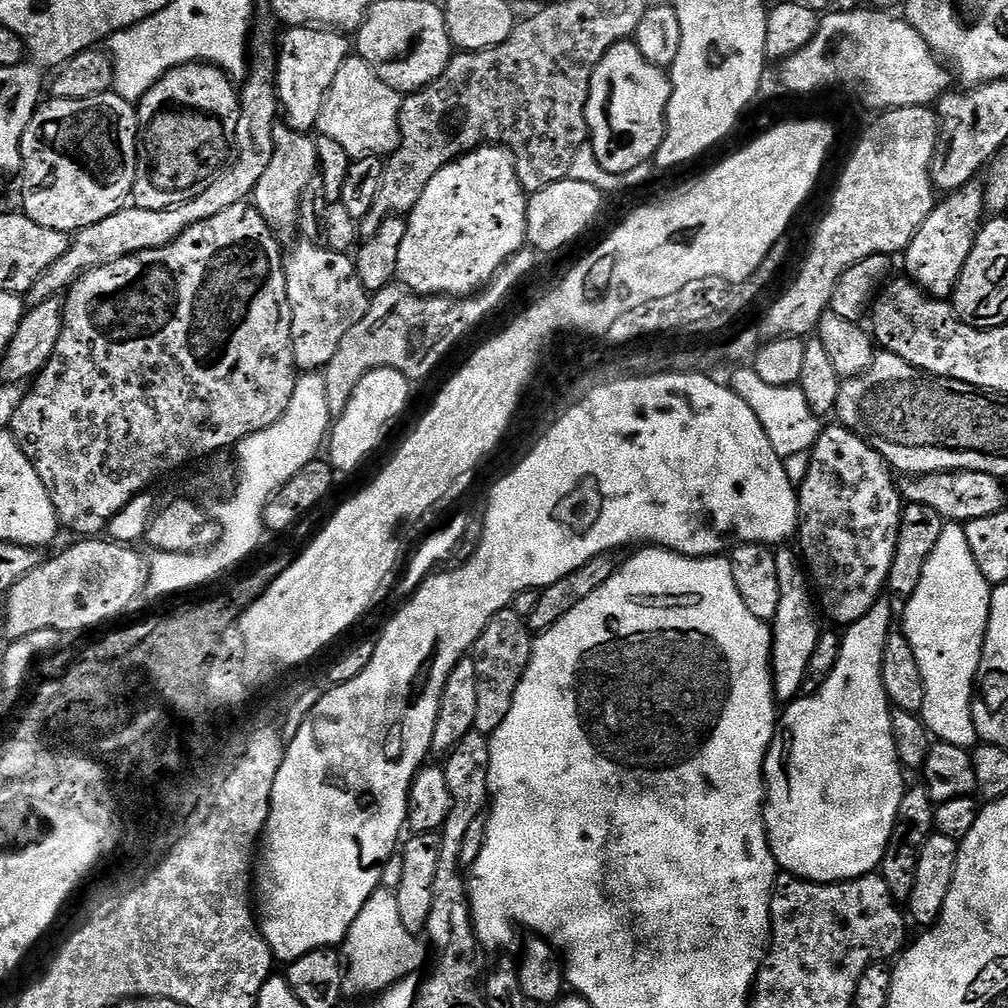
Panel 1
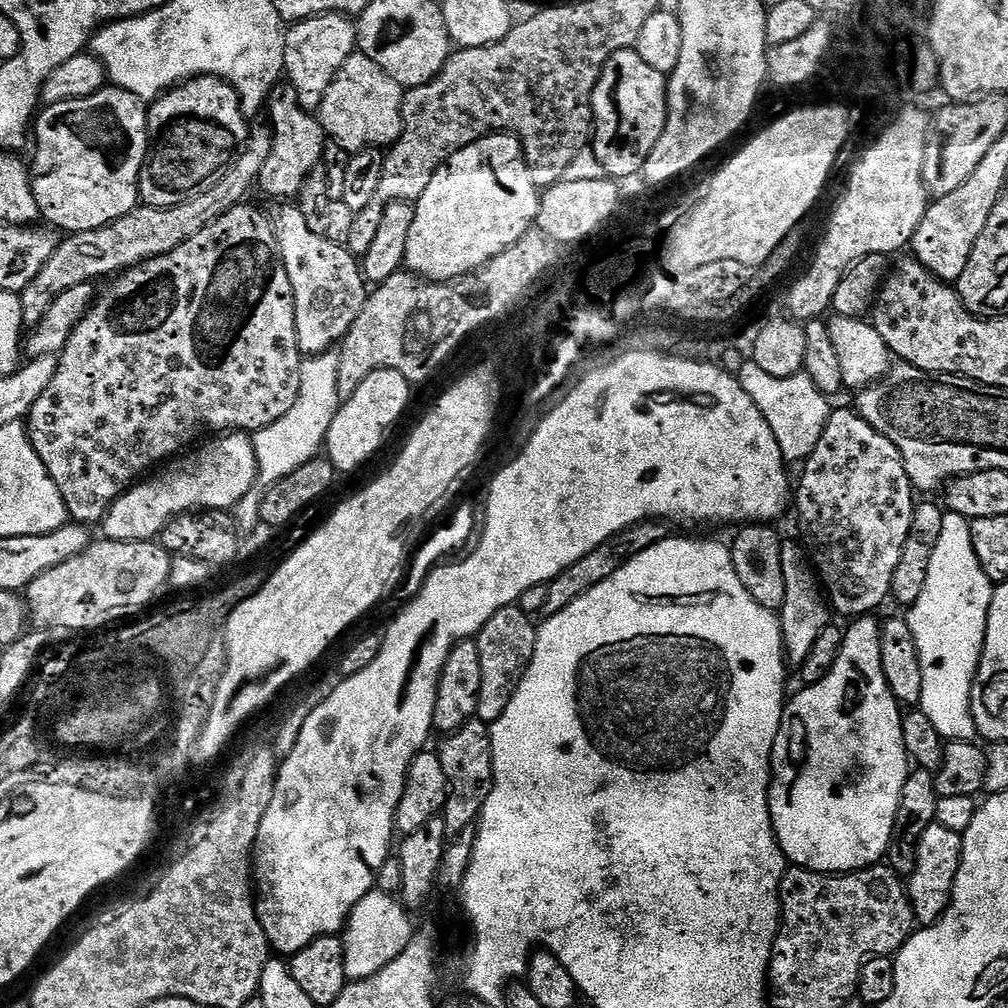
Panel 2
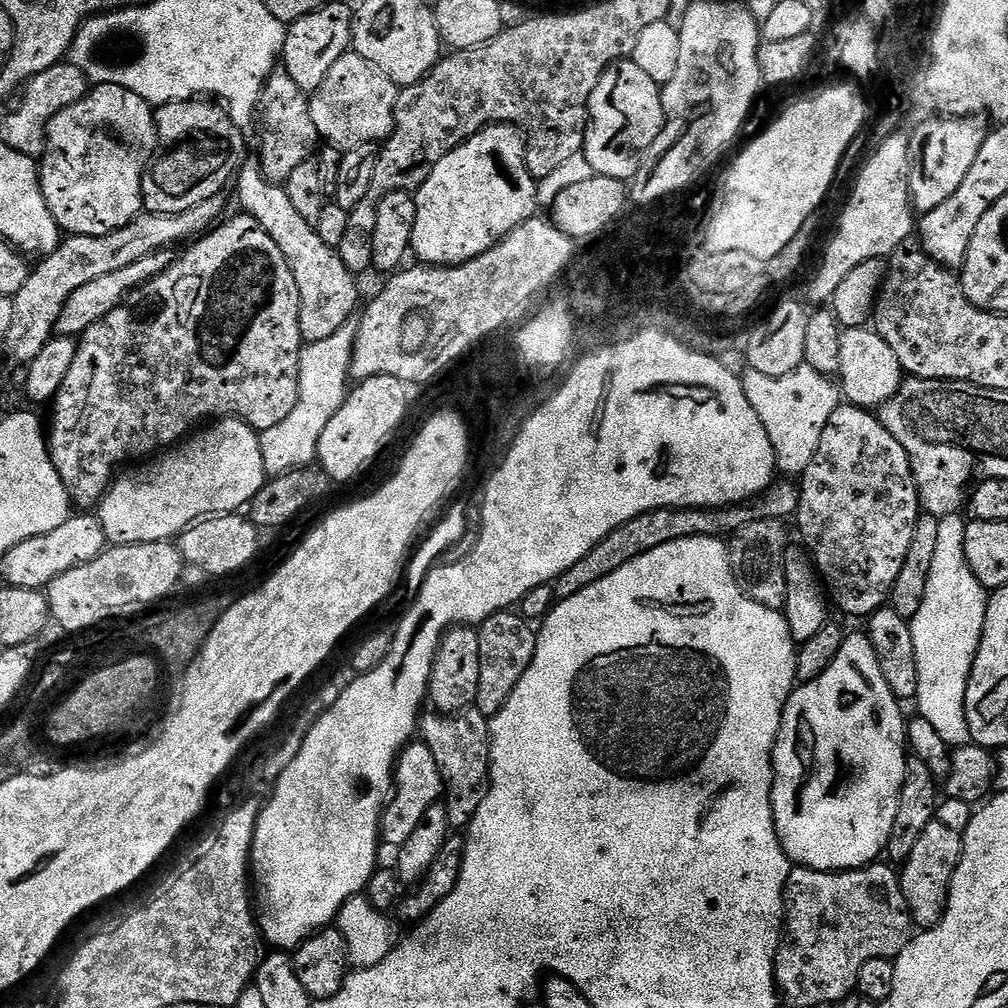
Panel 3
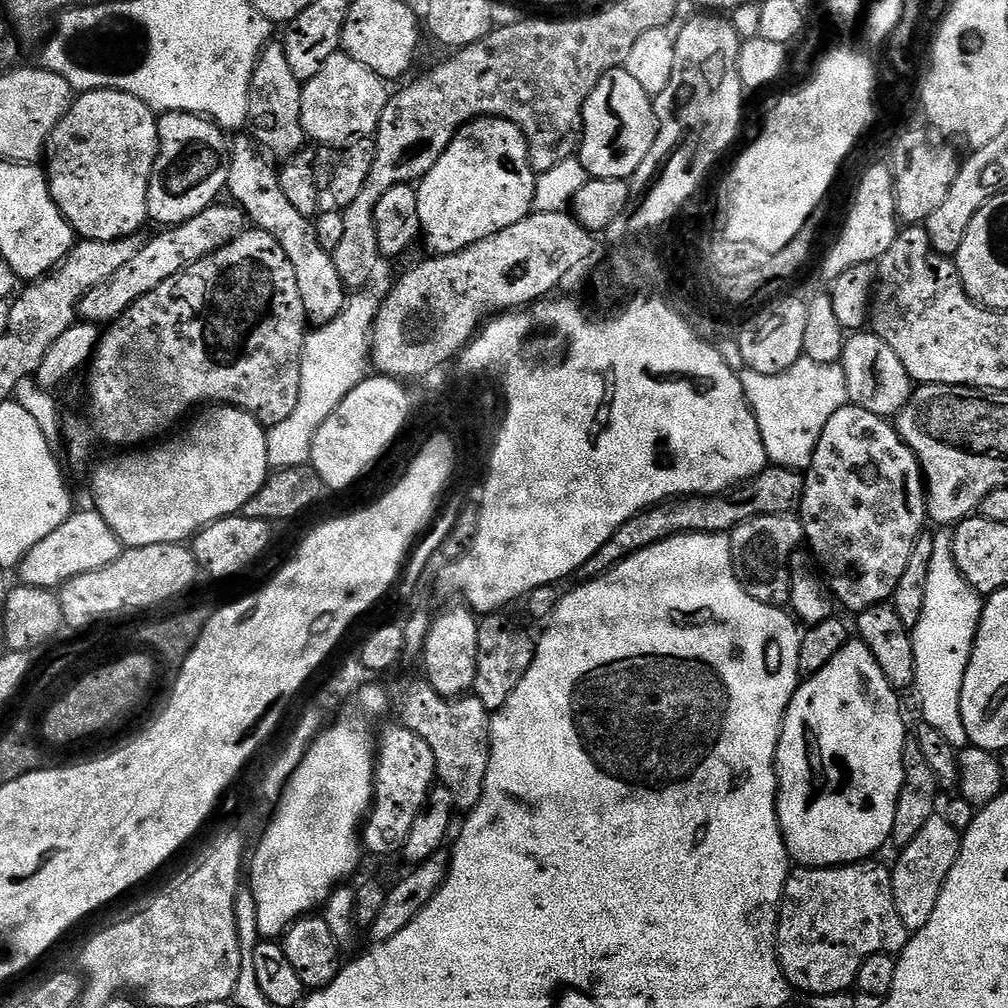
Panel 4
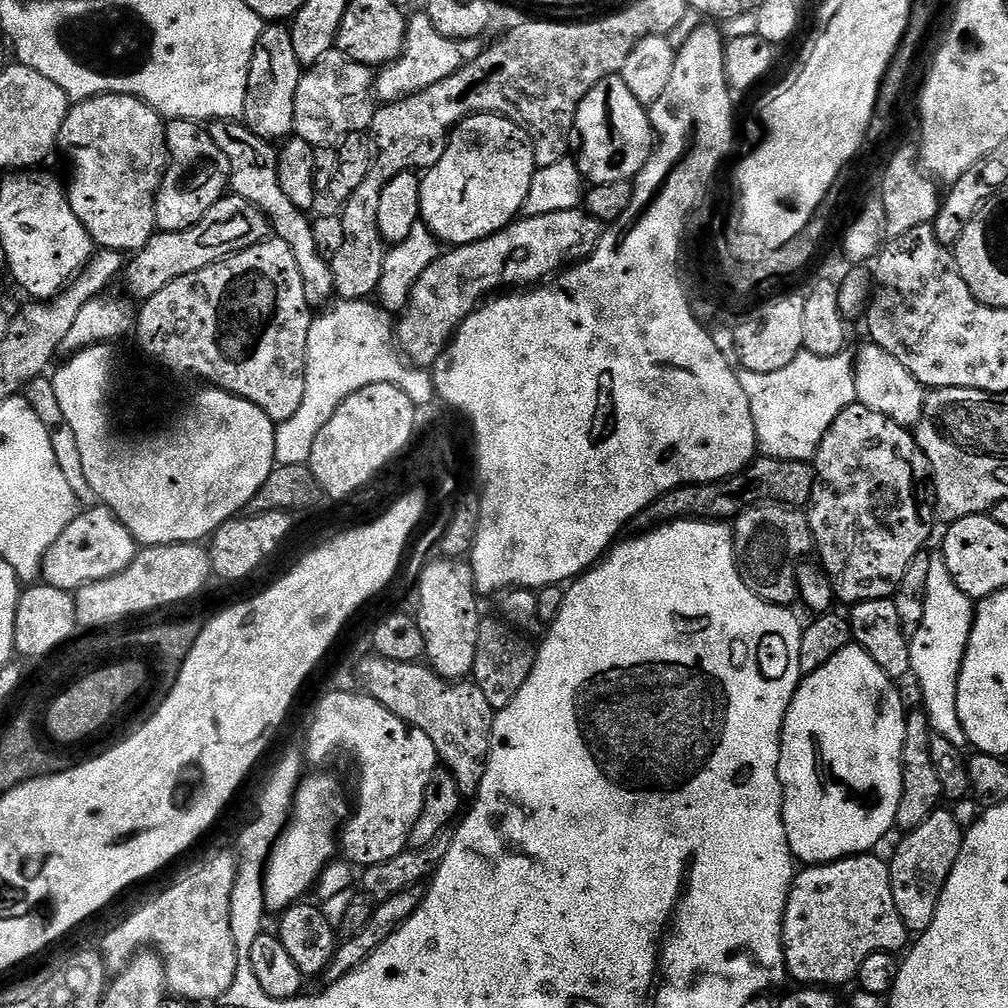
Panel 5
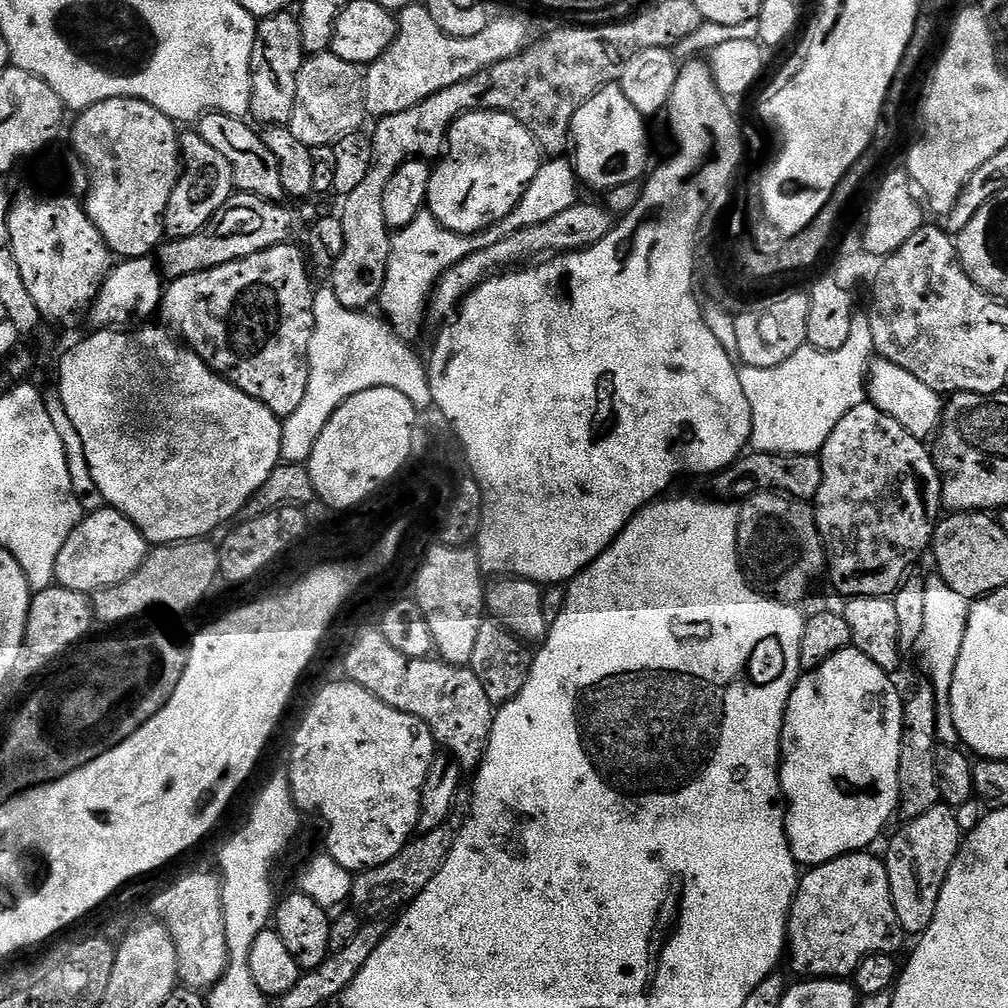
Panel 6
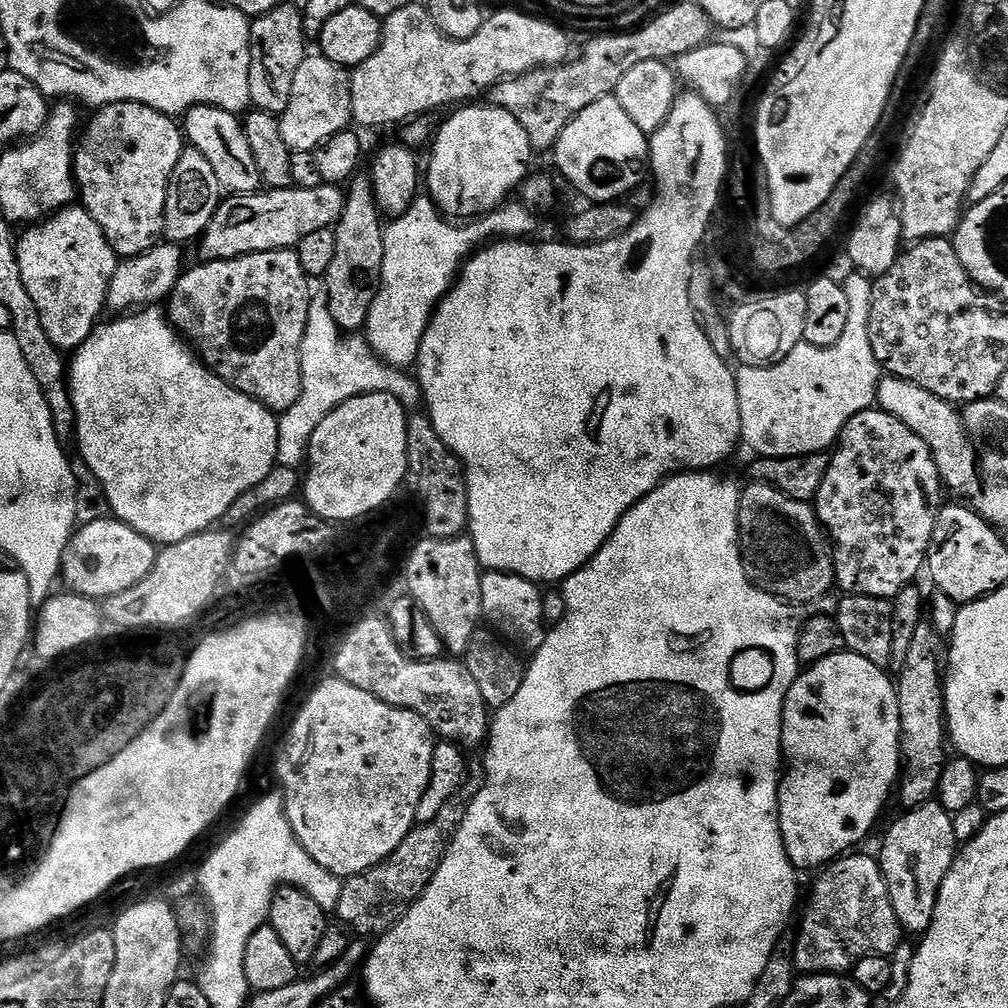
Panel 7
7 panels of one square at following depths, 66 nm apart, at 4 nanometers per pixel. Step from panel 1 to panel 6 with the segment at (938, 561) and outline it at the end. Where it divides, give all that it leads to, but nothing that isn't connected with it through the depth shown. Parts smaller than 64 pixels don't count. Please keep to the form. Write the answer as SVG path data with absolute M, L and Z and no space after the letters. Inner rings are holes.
M932 574L932 577L929 575L924 585L926 586L926 622L922 625L918 653L920 652L920 660L928 671L927 679L936 689L936 705L938 706L936 735L939 743L956 746L960 744L960 735L954 726L950 690L954 682L954 666L958 666L958 654L962 654L962 638L966 636L970 602L962 598L962 594L950 590L950 586L946 586L946 582L939 574Z

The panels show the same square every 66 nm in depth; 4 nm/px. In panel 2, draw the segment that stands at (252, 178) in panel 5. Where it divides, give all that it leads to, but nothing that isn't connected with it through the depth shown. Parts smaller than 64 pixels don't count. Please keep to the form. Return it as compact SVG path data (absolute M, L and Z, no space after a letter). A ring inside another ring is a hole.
M295 203L281 204L284 205L276 213L271 213L270 219L276 234L276 247L280 250L294 290L298 346L305 357L318 356L335 349L350 326L354 326L354 318L358 318L366 306L370 288L365 281L361 261L343 243L335 244L327 240L329 237L325 233L310 230Z

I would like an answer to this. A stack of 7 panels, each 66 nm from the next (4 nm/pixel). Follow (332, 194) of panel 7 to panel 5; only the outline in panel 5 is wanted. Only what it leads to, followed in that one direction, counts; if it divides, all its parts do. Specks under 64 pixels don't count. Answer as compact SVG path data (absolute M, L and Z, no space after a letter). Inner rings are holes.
M226 194L221 200L214 202L214 206L210 206L208 213L194 226L181 232L156 231L144 249L135 253L127 261L128 288L137 296L137 301L149 300L154 294L158 294L158 290L170 286L170 282L174 282L174 278L186 278L186 274L194 274L214 262L224 260L227 256L233 256L235 252L241 252L255 244L261 244L262 241L269 239L269 236L270 225L264 213L259 212L250 202L246 202L246 198L235 194Z

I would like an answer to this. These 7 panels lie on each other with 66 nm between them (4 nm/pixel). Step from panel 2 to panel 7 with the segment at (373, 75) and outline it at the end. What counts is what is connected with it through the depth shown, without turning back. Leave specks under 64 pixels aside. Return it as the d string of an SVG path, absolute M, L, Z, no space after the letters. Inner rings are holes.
M319 54L305 55L298 74L294 74L294 90L290 90L290 102L284 112L279 113L282 138L291 152L315 152L334 134L345 131L353 123L352 119L352 77L349 69L330 62Z

